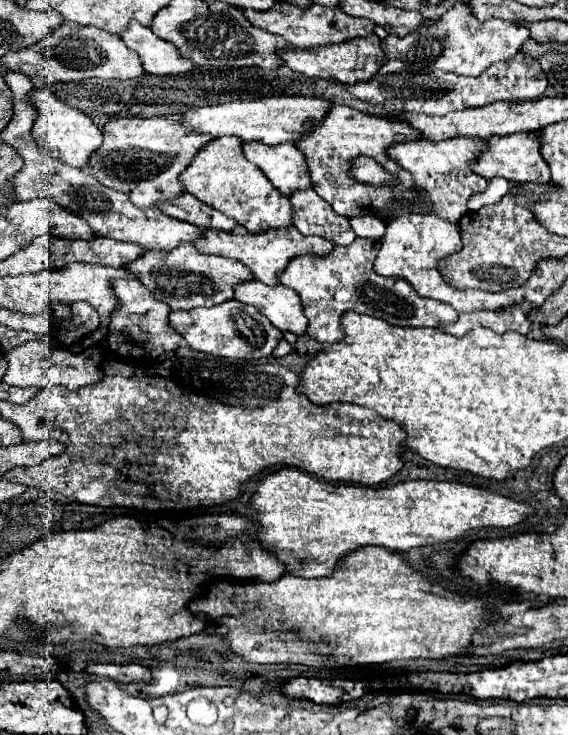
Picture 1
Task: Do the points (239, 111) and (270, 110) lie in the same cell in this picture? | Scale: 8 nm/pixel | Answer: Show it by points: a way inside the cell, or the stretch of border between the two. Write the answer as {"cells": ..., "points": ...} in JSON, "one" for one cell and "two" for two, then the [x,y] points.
{"cells":"one","points":[[255,108]]}

